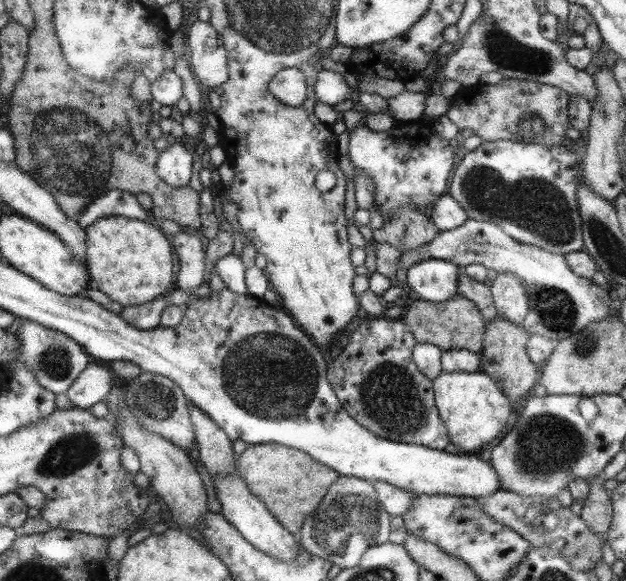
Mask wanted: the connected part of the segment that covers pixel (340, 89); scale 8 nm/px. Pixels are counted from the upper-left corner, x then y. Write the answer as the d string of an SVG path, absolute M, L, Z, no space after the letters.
M317 68L314 94L317 102L333 106L343 100L349 101L350 88L339 73Z

